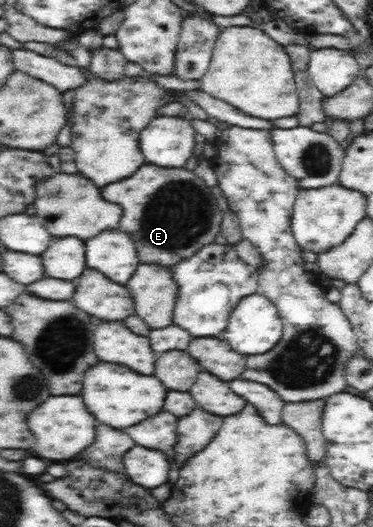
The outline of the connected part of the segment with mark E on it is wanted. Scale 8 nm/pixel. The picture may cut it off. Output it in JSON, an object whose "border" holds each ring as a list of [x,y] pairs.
{"border":[[[144,164],[130,178],[118,184],[110,183],[102,187],[101,194],[108,202],[116,202],[122,206],[124,214],[120,220],[120,230],[130,234],[130,238],[136,242],[140,262],[146,264],[164,264],[170,268],[180,260],[194,256],[202,246],[214,243],[214,238],[221,232],[223,212],[218,209],[212,192],[208,190],[202,178],[198,178],[185,167],[160,168],[153,164]]]}

